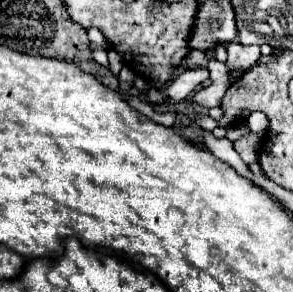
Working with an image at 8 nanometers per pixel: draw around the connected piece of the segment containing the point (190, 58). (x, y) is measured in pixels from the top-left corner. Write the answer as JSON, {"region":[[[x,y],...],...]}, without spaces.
{"region":[[[192,50],[189,54],[178,64],[174,64],[174,68],[183,66],[187,69],[207,67],[208,58],[200,50]]]}

